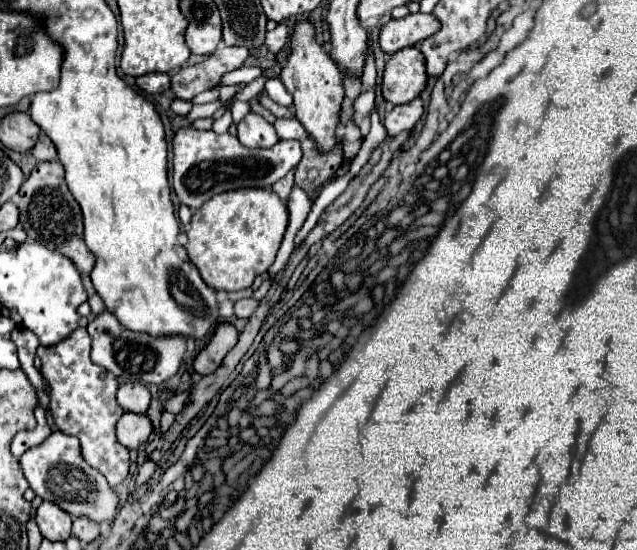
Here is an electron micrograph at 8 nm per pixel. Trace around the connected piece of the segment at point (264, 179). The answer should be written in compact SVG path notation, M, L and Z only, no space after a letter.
M193 126L179 128L175 138L173 138L173 190L179 198L181 204L189 206L191 210L201 208L211 196L227 192L227 190L237 190L237 188L271 188L277 180L281 180L289 170L293 170L299 160L301 160L301 148L299 140L279 140L273 148L245 148L235 136L229 132L225 134L215 134L213 130L197 130Z

